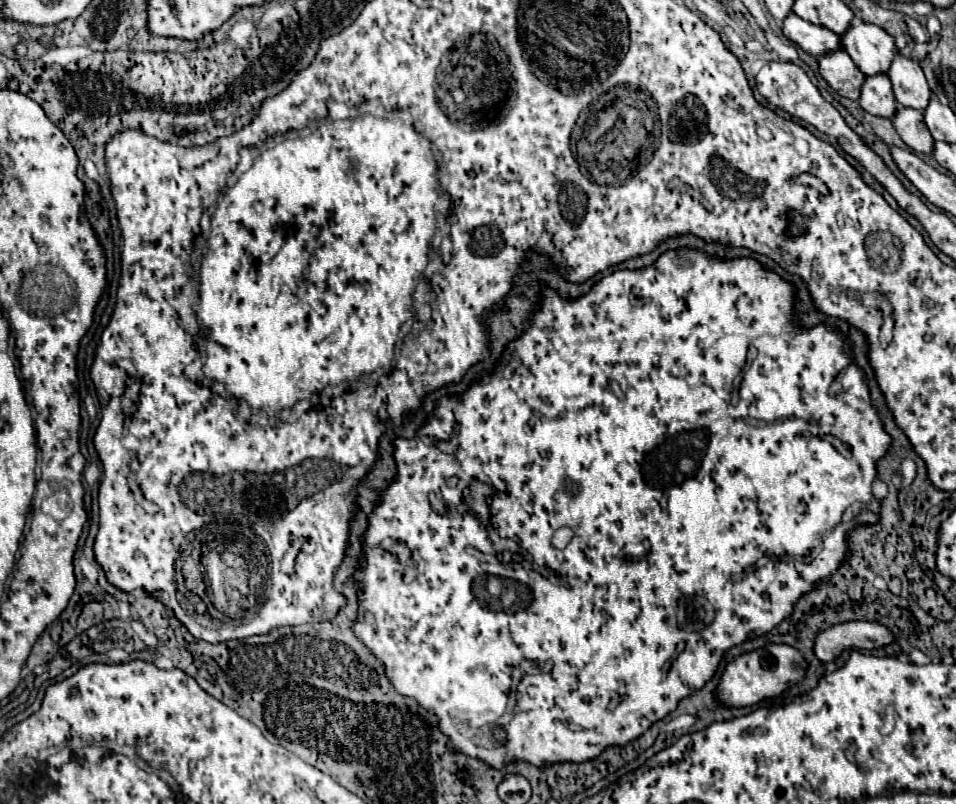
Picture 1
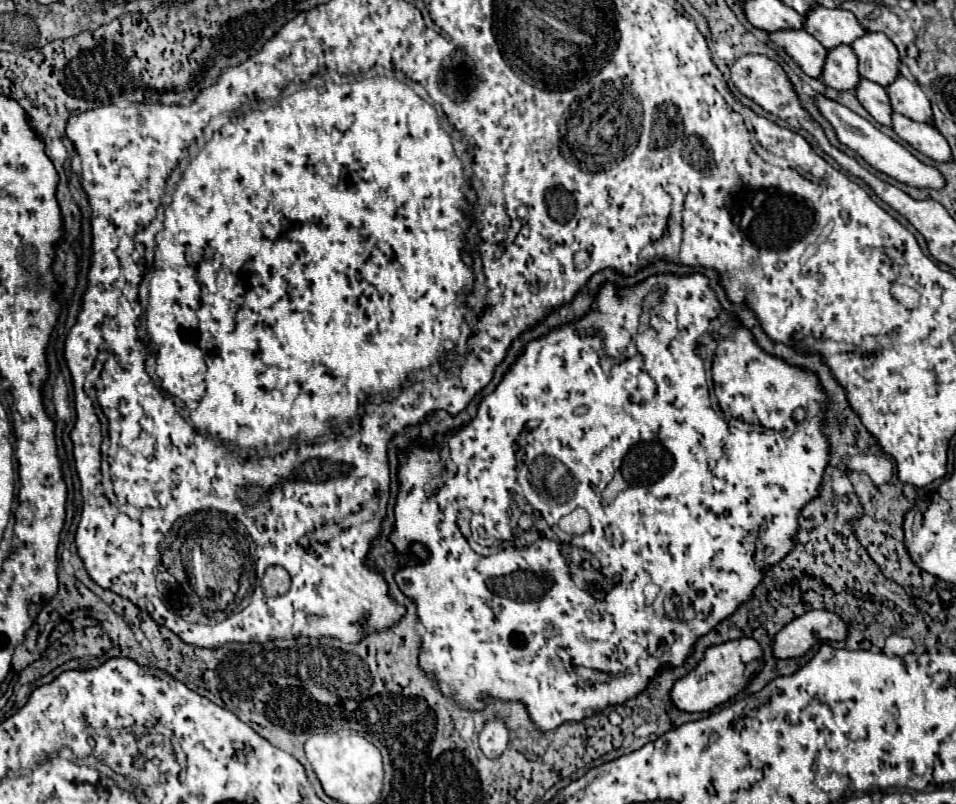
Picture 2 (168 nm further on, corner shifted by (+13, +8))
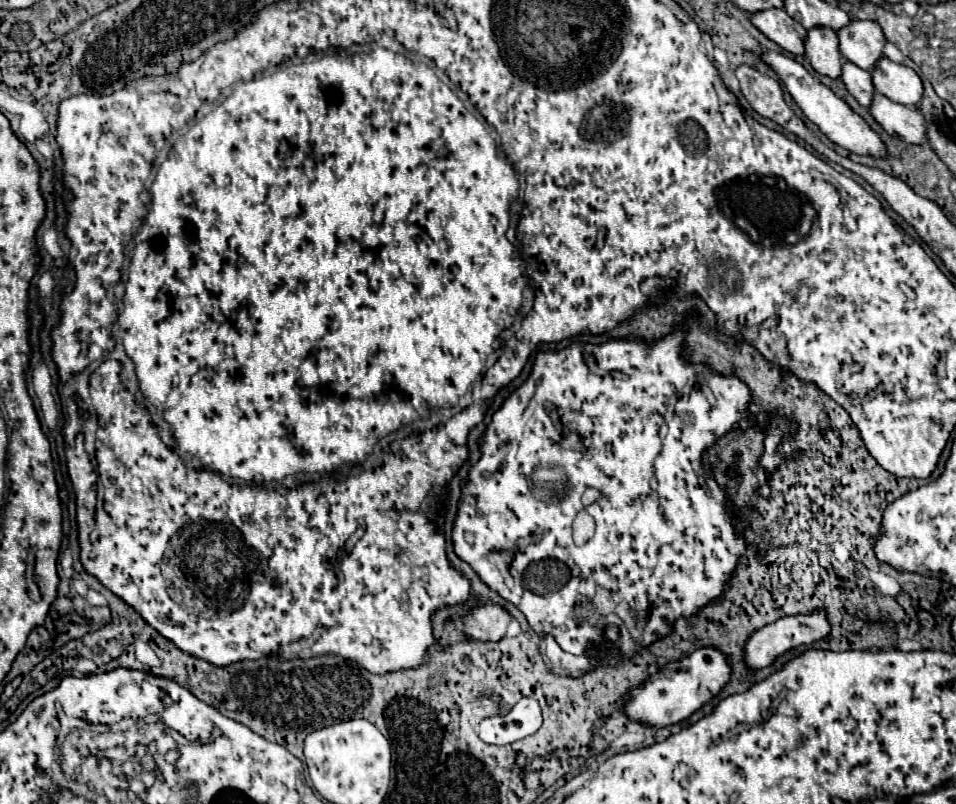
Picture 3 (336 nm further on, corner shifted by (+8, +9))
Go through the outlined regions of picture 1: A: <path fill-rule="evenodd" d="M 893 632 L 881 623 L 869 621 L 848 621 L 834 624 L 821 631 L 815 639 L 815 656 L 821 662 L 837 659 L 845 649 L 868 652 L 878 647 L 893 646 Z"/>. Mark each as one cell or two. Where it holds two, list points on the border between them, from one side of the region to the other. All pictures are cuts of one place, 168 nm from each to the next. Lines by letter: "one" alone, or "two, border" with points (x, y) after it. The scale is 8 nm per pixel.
A: one

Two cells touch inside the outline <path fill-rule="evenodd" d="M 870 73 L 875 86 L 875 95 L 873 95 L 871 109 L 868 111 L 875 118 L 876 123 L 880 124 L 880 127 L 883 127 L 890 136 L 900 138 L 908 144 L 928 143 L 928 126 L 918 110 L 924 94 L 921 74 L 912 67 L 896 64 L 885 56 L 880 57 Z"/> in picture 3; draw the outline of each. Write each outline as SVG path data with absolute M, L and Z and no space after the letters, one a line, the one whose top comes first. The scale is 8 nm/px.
M880 57L870 72L875 93L903 106L919 107L923 100L924 85L921 74L908 65Z
M877 92L873 95L871 109L868 111L890 136L908 144L928 143L928 126L918 107L897 104Z

